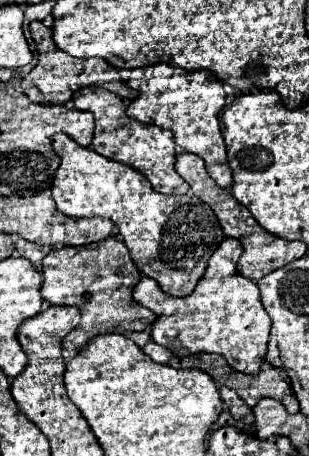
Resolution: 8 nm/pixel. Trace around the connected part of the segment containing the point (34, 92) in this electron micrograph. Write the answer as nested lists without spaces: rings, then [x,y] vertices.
[[[50,40],[48,44],[48,49],[39,53],[39,59],[33,69],[33,75],[29,75],[29,78],[25,78],[21,82],[23,92],[31,102],[44,105],[63,105],[67,103],[67,101],[71,101],[73,93],[75,93],[77,89],[97,86],[93,85],[97,79],[107,77],[107,75],[101,75],[97,69],[101,69],[101,71],[113,69],[113,66],[107,63],[103,58],[75,59],[75,57],[71,57],[71,55],[59,51],[52,40]]]

